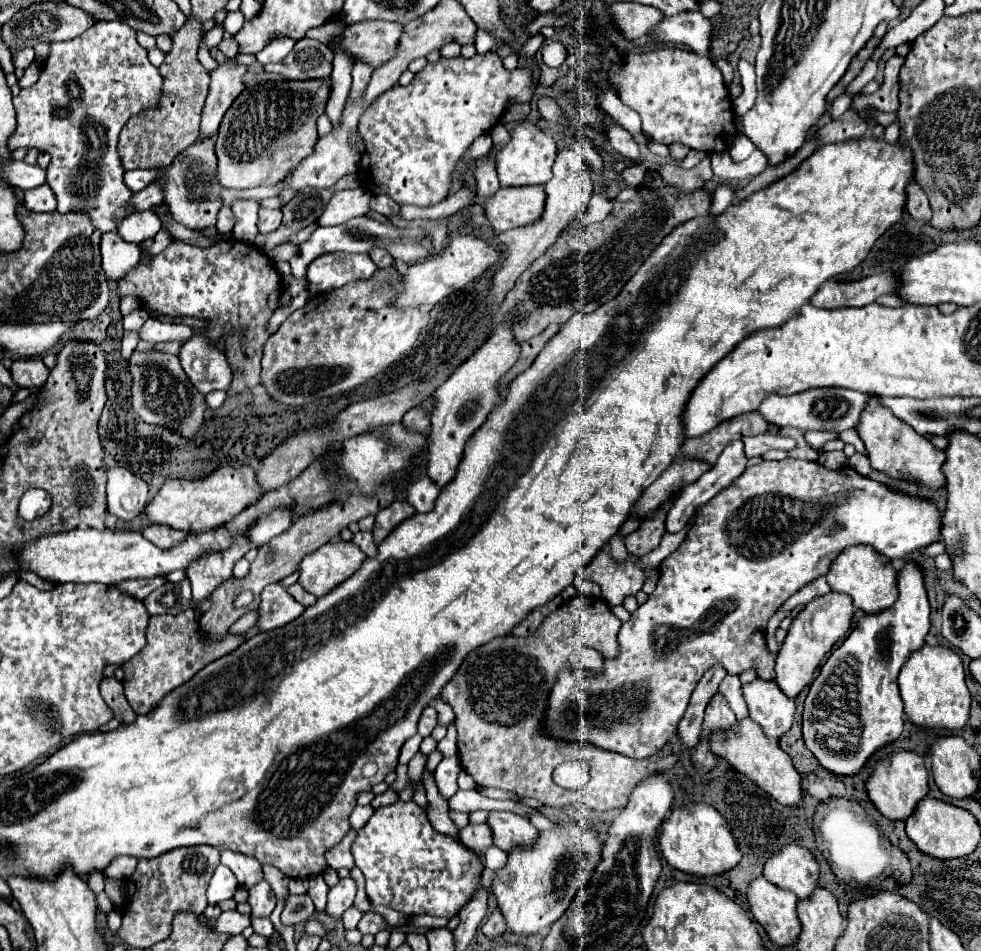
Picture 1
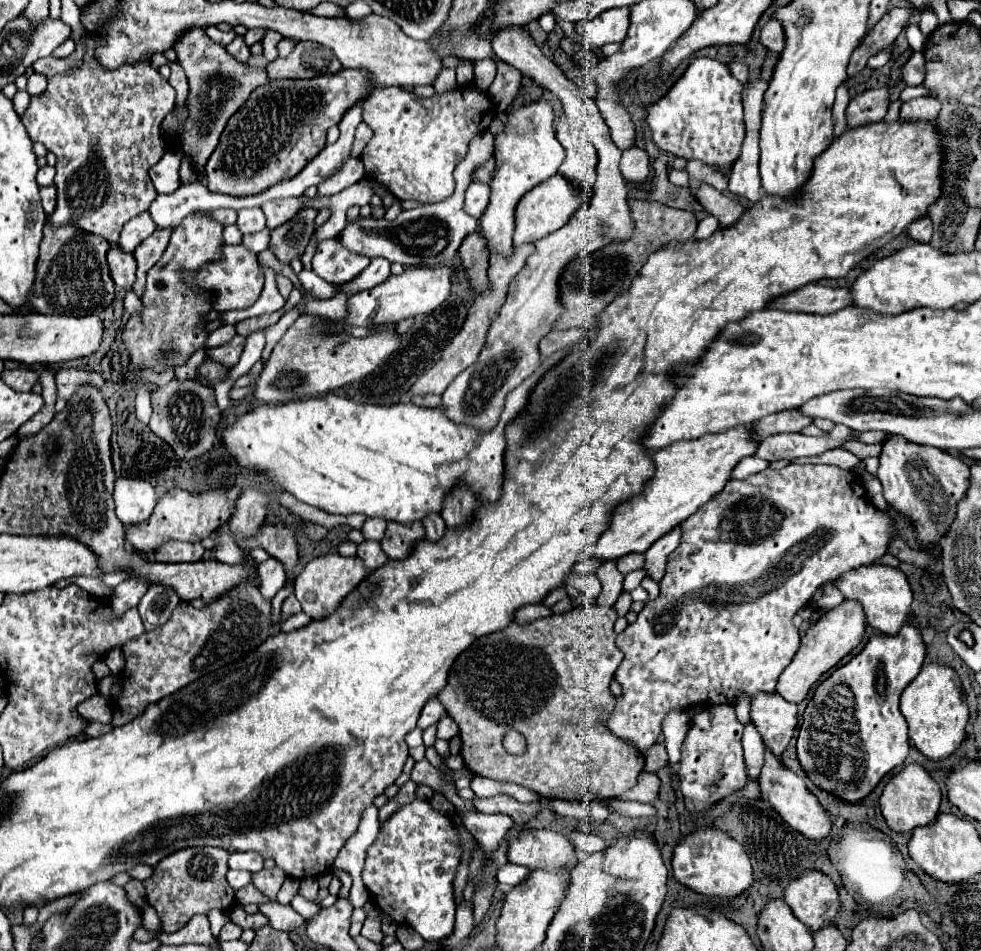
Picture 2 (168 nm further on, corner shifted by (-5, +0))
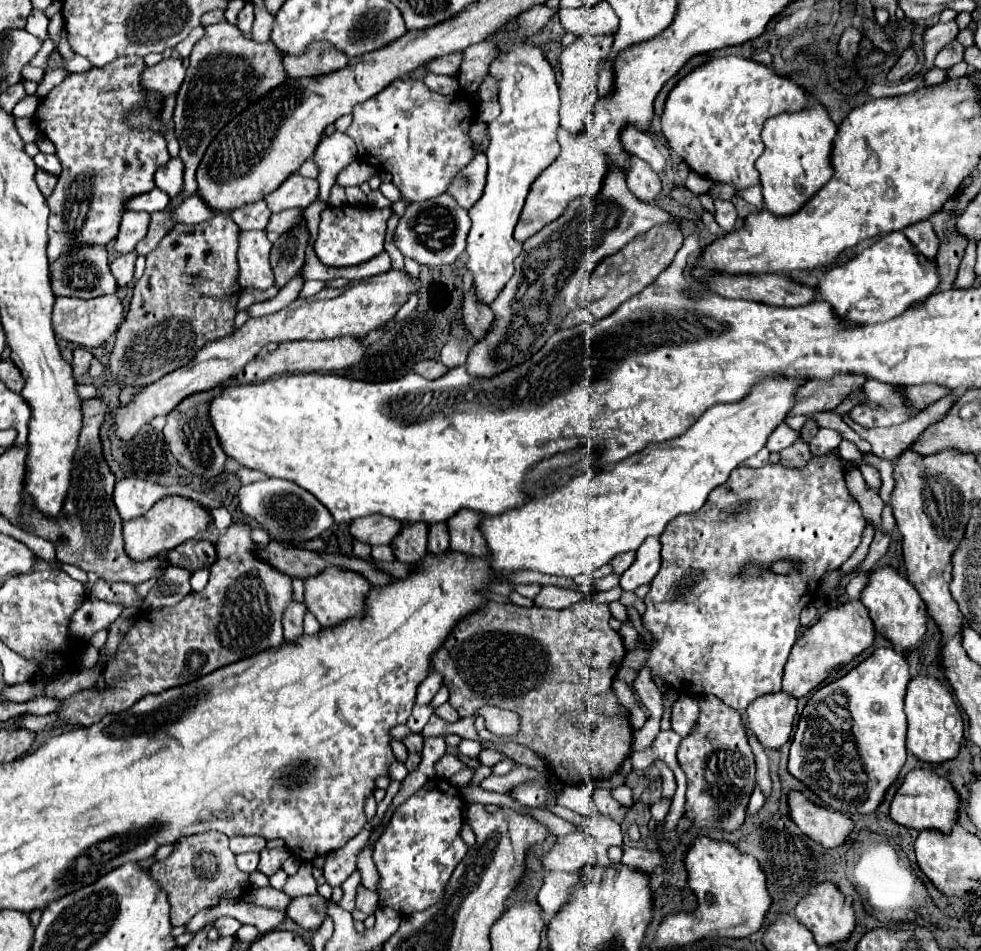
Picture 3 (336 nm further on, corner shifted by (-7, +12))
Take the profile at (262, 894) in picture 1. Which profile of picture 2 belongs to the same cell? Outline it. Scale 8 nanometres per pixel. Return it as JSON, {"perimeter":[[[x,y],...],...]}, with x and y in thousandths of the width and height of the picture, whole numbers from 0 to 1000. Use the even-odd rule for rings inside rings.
{"perimeter":[[[276,913],[276,915],[264,915],[262,919],[258,919],[258,930],[264,938],[268,938],[274,946],[280,946],[288,925],[293,923],[293,919],[286,915],[286,913]]]}

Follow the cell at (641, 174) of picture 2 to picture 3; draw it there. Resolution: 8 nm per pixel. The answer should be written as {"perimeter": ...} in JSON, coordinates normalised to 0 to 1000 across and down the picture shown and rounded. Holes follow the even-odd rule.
{"perimeter":[[[641,164],[641,177],[639,177],[639,196],[641,200],[655,212],[664,212],[674,202],[674,189],[660,170],[655,170],[649,164]]]}

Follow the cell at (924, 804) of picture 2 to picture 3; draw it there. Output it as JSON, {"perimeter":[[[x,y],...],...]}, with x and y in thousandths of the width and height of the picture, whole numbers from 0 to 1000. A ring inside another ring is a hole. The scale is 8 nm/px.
{"perimeter":[[[933,808],[923,816],[920,824],[914,829],[906,856],[914,866],[925,871],[933,871],[933,873],[951,871],[951,873],[967,875],[969,866],[976,862],[976,852],[978,852],[978,839],[969,822],[959,818],[951,810]]]}

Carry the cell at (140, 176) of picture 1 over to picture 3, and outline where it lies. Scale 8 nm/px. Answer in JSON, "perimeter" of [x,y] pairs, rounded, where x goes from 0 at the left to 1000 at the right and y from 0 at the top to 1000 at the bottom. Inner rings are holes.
{"perimeter":[[[172,166],[158,183],[158,193],[162,200],[170,202],[174,208],[180,206],[187,198],[187,170],[185,166]]]}

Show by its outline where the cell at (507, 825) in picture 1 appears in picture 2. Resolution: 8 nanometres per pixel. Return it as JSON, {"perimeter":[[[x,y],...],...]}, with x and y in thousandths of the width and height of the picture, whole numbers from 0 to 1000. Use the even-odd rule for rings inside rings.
{"perimeter":[[[541,873],[541,875],[529,875],[527,881],[519,885],[519,906],[537,911],[539,915],[560,915],[560,917],[570,917],[570,915],[580,915],[590,906],[586,890],[568,875],[562,873]]]}

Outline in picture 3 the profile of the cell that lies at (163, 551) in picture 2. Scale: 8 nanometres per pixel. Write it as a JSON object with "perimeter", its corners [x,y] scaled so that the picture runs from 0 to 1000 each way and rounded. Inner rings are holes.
{"perimeter":[[[191,568],[170,580],[170,587],[178,595],[203,599],[219,589],[219,574],[211,568]]]}

